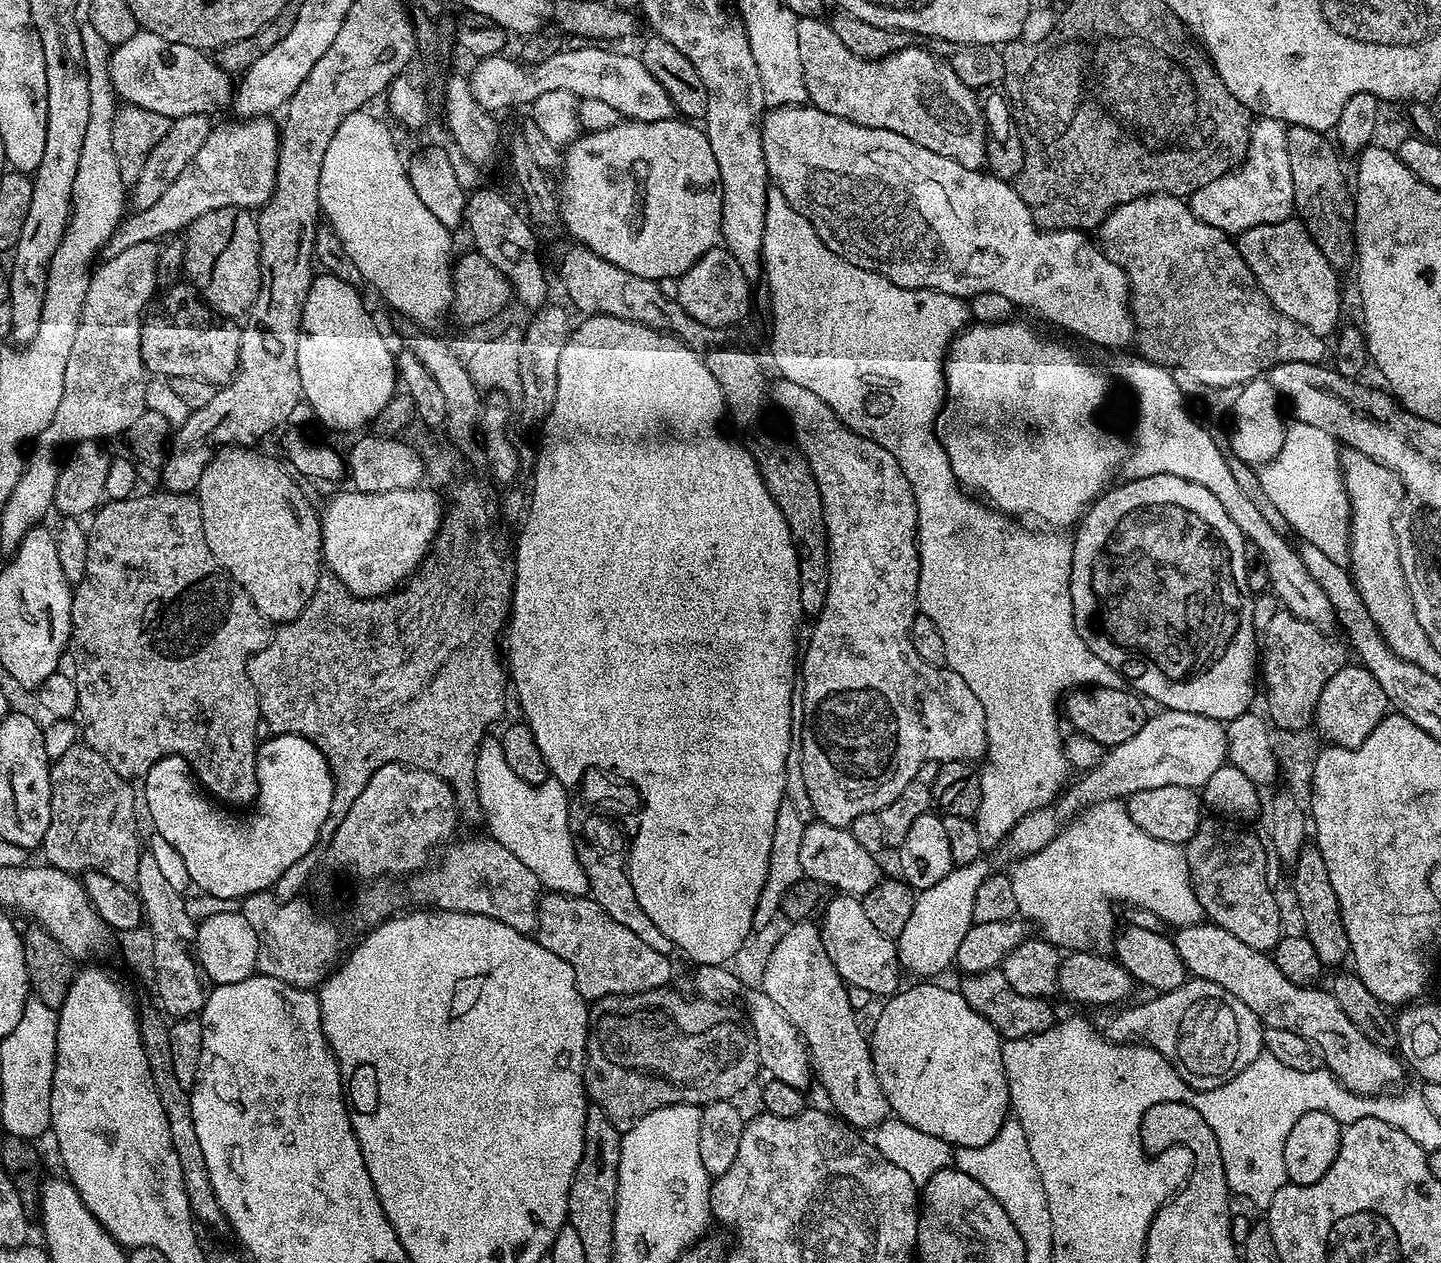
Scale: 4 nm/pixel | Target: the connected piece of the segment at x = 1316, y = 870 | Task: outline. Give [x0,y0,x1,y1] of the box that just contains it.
[1290,843,1350,966]

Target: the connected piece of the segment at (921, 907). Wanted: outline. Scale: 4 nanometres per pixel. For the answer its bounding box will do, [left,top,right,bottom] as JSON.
[894,858,990,978]

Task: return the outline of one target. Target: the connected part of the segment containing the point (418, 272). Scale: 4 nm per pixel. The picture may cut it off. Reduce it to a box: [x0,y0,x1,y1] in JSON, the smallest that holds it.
[319,110,453,330]

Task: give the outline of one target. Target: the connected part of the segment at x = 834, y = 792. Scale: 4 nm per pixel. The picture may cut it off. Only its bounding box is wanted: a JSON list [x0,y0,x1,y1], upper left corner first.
[770,378,988,828]

